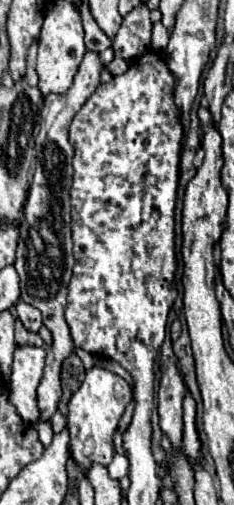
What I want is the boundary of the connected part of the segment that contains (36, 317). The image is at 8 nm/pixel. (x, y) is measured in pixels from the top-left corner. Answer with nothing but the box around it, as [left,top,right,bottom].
[17,302,43,332]

